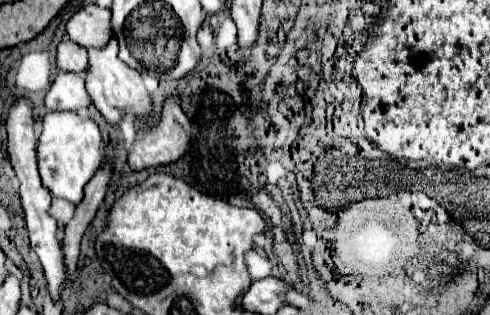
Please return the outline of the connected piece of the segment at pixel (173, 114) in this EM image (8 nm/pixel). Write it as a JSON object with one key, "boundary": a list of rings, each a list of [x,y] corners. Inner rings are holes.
{"boundary":[[[171,95],[163,101],[163,111],[161,111],[161,119],[157,125],[149,127],[149,129],[139,129],[135,135],[133,145],[129,147],[129,155],[127,155],[127,163],[133,171],[143,169],[143,167],[151,167],[151,165],[167,165],[177,161],[181,155],[187,153],[187,141],[189,141],[189,133],[191,133],[191,123],[185,117],[185,113],[181,111],[179,105],[179,97]]]}

